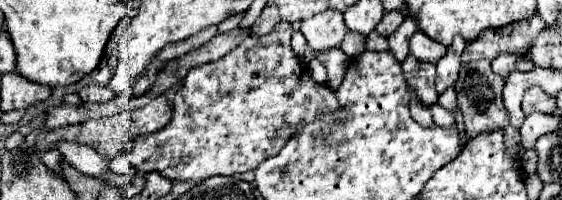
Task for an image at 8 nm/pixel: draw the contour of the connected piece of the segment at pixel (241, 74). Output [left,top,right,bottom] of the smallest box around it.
[125,20,339,182]

